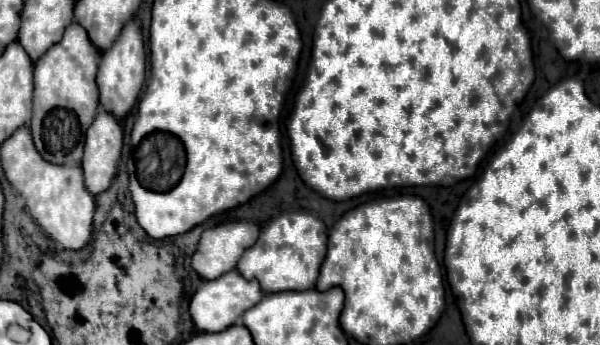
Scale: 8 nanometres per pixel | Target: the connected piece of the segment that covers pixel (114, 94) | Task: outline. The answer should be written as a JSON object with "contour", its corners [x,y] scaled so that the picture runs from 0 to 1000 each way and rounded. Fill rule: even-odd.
{"contour":[[[225,52],[208,64],[198,110],[188,122],[182,145],[172,151],[165,209],[162,209],[162,243],[165,243],[165,290],[172,319],[185,325],[192,342],[205,342],[232,284],[232,267],[242,238],[242,128],[235,75]]]}

